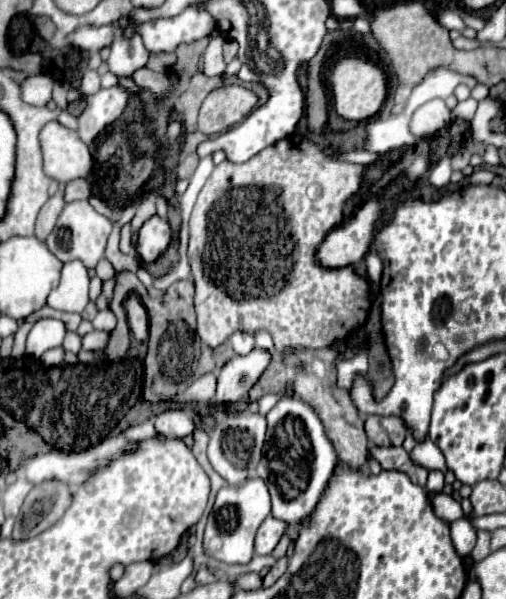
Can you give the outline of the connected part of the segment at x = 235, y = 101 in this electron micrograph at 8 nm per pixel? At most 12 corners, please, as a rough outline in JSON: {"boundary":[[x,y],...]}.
{"boundary":[[243,86],[213,90],[199,130],[217,136],[241,122],[257,96]]}

